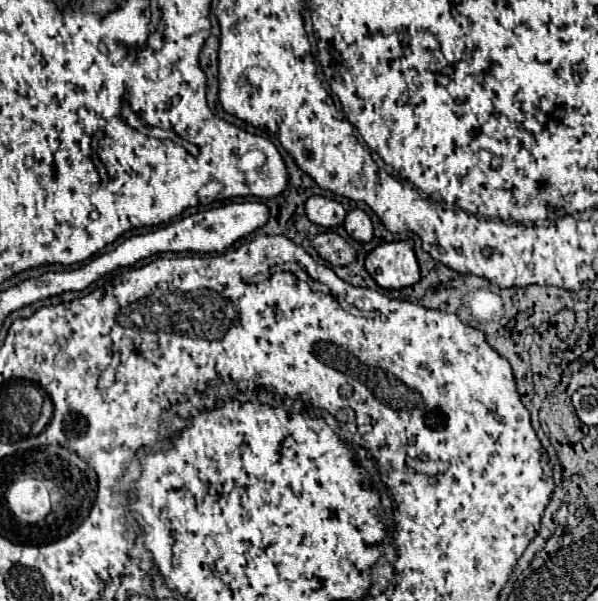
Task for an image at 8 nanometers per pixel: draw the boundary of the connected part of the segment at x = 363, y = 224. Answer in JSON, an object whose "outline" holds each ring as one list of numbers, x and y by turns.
{"outline":[[353,209,347,213,345,217,345,231,357,239,357,241,371,241,373,239,373,225,371,225,371,219,365,211,361,209]]}

